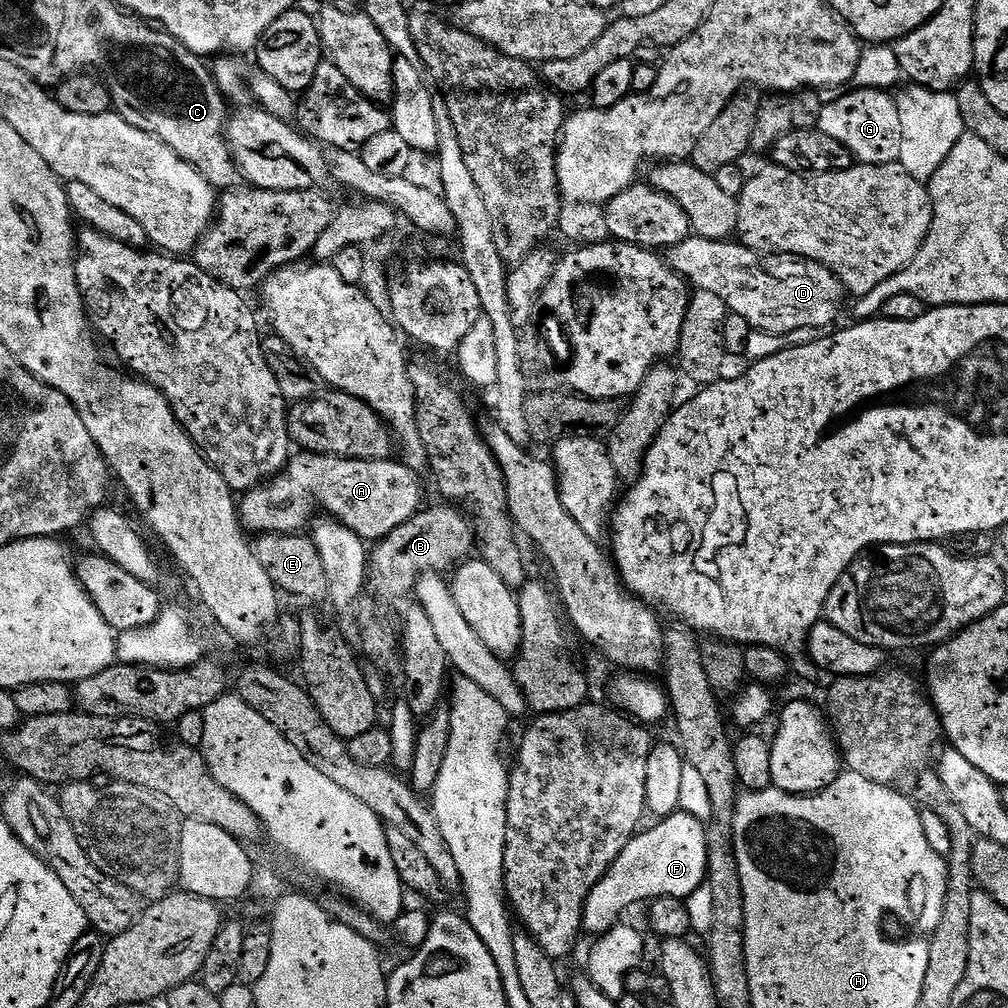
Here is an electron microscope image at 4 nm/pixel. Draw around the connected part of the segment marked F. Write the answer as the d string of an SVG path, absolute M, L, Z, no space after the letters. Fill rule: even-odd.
M677 810L671 816L663 817L653 828L645 827L637 831L632 841L618 854L618 858L608 868L608 872L592 888L591 894L584 907L583 931L597 932L603 934L621 923L620 915L627 910L631 904L643 905L645 902L657 900L660 896L673 896L679 900L687 901L696 891L701 891L708 875L708 833L705 821L691 816L685 810Z

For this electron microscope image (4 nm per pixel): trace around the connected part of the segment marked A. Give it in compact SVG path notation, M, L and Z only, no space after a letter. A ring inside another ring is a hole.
M301 451L293 455L284 469L271 480L243 493L238 500L240 523L249 534L270 532L303 533L313 523L317 515L316 507L324 504L331 519L342 526L354 530L365 542L379 542L389 536L398 526L421 511L425 503L424 492L420 489L421 477L407 464L391 460L347 460L337 456L320 456L317 452Z

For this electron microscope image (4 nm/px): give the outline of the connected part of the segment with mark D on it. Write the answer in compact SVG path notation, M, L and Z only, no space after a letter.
M695 234L687 236L682 242L678 242L678 246L674 246L667 253L666 259L671 264L673 270L680 276L683 276L688 281L693 289L709 292L710 294L718 294L718 298L722 298L722 302L728 307L729 312L734 314L742 314L742 318L746 318L746 322L750 322L750 326L754 330L761 332L774 332L783 334L786 332L797 332L803 328L815 330L815 328L824 328L836 315L840 312L840 303L846 300L844 287L840 285L840 279L835 276L829 268L822 266L813 260L807 260L804 256L786 256L783 254L769 254L767 252L755 252L752 248L747 248L746 245L739 242L729 242L728 240L707 240Z

